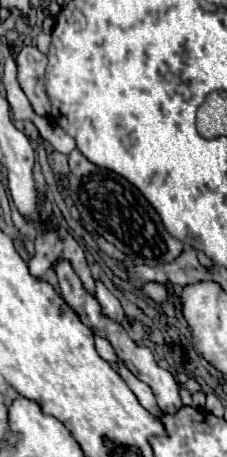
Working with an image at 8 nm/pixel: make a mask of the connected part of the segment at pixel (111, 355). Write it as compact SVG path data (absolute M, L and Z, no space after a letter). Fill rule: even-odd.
M95 335L95 349L97 349L97 353L99 353L99 355L101 355L105 361L109 361L109 363L115 363L115 361L117 361L115 351L113 351L111 343L109 343L105 337Z

